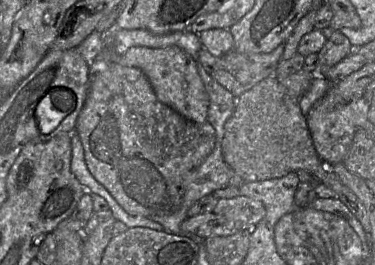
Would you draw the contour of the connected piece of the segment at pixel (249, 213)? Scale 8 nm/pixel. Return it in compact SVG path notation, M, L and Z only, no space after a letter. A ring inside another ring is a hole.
M238 195L232 198L218 199L215 207L209 211L187 217L181 224L181 233L191 233L206 239L211 236L229 236L242 230L252 229L265 216L265 207L259 200Z

